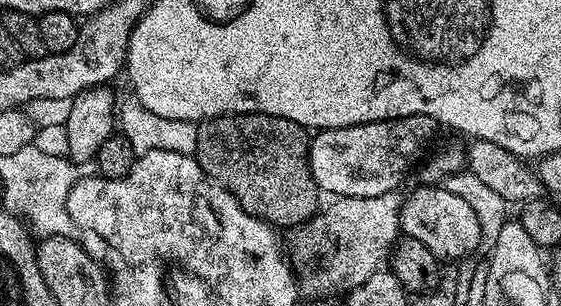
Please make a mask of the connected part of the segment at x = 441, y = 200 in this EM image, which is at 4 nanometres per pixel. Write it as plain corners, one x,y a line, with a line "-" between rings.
425,186
429,188
417,188
408,197
407,195
401,202
401,231
406,236
415,238
431,250
437,259
442,262
448,260
461,260
464,256
469,256
477,247
483,244
481,238
481,227
479,218
475,218
475,210
459,194
451,194
444,186

